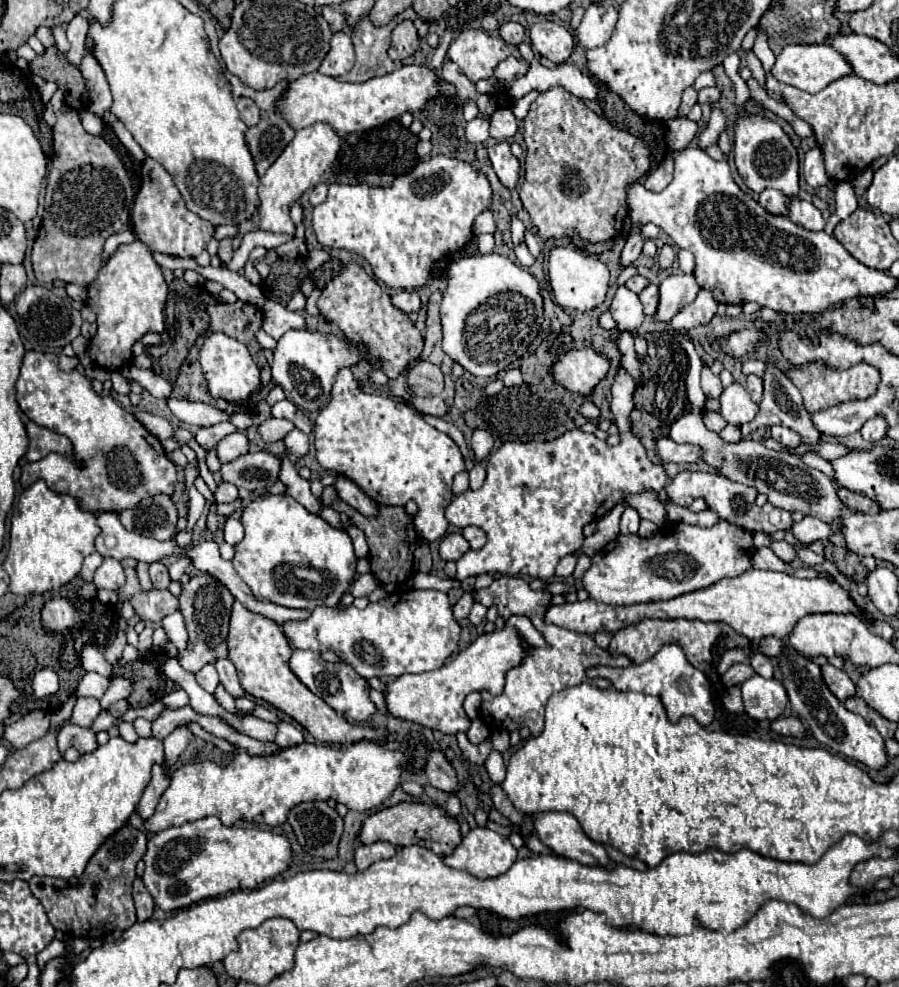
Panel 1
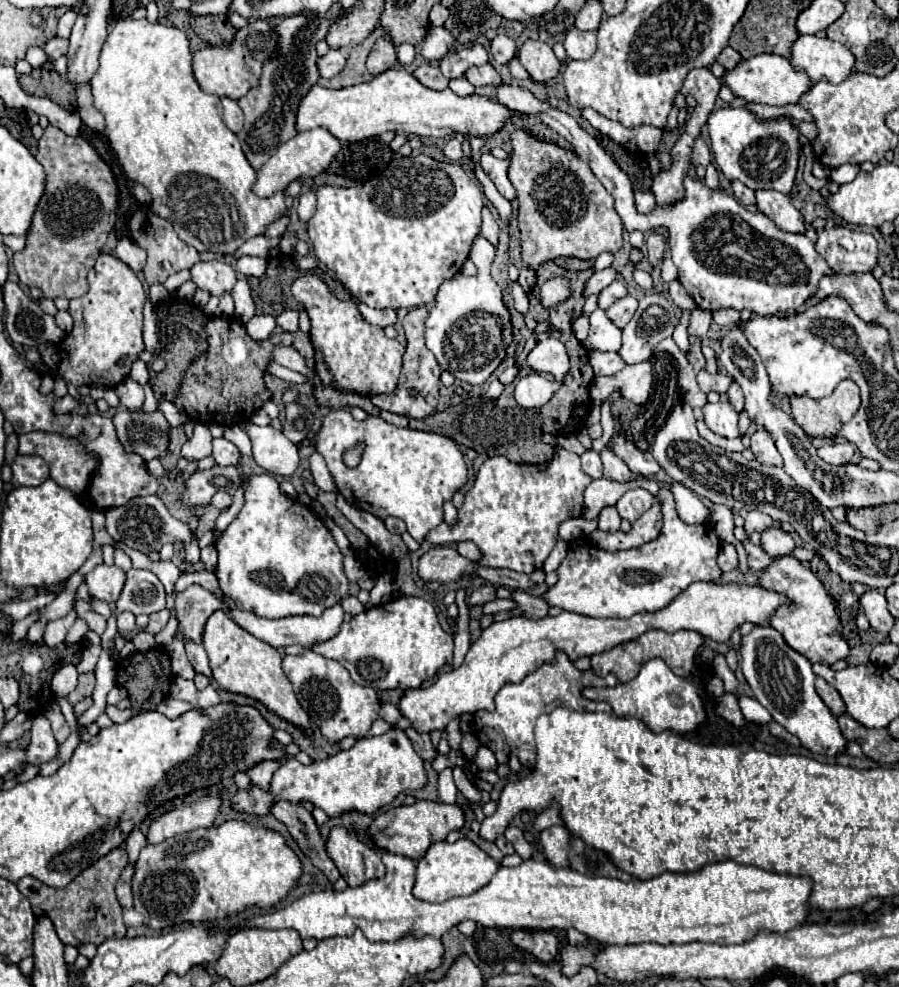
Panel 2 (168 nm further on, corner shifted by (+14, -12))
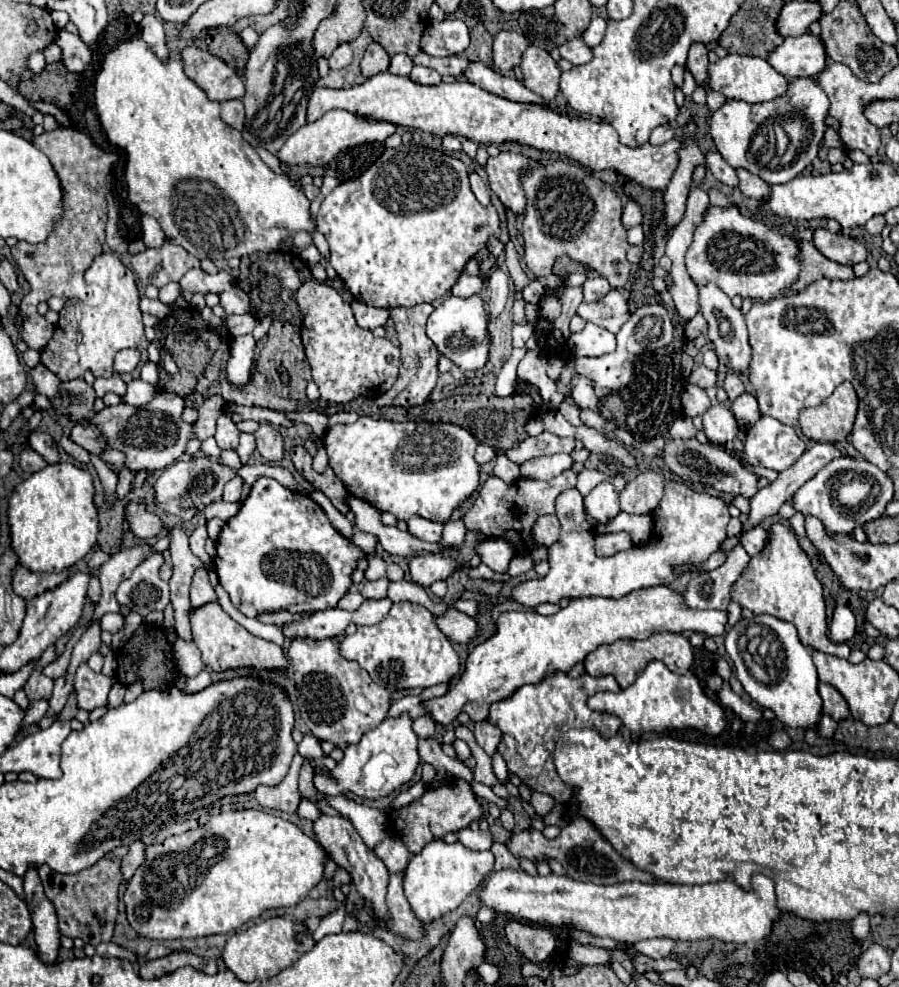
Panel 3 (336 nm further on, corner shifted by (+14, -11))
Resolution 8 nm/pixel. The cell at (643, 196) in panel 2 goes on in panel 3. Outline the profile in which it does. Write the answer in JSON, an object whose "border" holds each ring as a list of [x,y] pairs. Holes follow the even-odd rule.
{"border":[[[629,201],[629,203],[625,205],[623,217],[621,217],[623,227],[625,227],[625,229],[631,229],[631,227],[635,227],[635,225],[641,225],[641,219],[643,219],[641,207],[639,207],[635,201]]]}

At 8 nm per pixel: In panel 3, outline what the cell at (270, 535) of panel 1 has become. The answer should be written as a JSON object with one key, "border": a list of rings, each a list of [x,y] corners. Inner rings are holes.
{"border":[[[261,477],[253,487],[249,497],[243,501],[239,513],[231,517],[217,539],[215,571],[219,583],[229,593],[231,603],[247,617],[257,617],[259,613],[275,611],[325,611],[337,607],[339,599],[351,587],[351,573],[357,569],[359,559],[365,553],[337,529],[325,517],[323,509],[309,497],[291,491],[277,483],[275,479]]]}

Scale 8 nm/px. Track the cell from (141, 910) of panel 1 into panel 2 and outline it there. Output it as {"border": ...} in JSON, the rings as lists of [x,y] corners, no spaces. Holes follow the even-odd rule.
{"border":[[[129,864],[123,872],[121,872],[121,878],[117,882],[117,900],[123,908],[133,908],[133,896],[131,896],[131,876],[133,876],[133,866]]]}

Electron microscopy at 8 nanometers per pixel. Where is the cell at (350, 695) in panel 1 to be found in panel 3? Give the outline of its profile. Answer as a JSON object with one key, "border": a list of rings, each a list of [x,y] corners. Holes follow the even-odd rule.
{"border":[[[297,637],[289,645],[289,659],[295,669],[301,719],[319,741],[331,741],[335,747],[345,749],[355,745],[363,733],[375,729],[387,717],[391,691],[377,685],[357,661],[341,657],[339,637],[321,641]]]}

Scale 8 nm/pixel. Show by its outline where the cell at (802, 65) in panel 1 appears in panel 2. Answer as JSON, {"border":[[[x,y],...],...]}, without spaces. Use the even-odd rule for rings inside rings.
{"border":[[[759,54],[751,60],[743,60],[735,70],[731,70],[725,76],[725,84],[733,90],[735,96],[747,102],[783,106],[799,102],[799,98],[811,90],[813,80],[803,70],[797,70],[787,58],[781,58],[779,54]]]}

